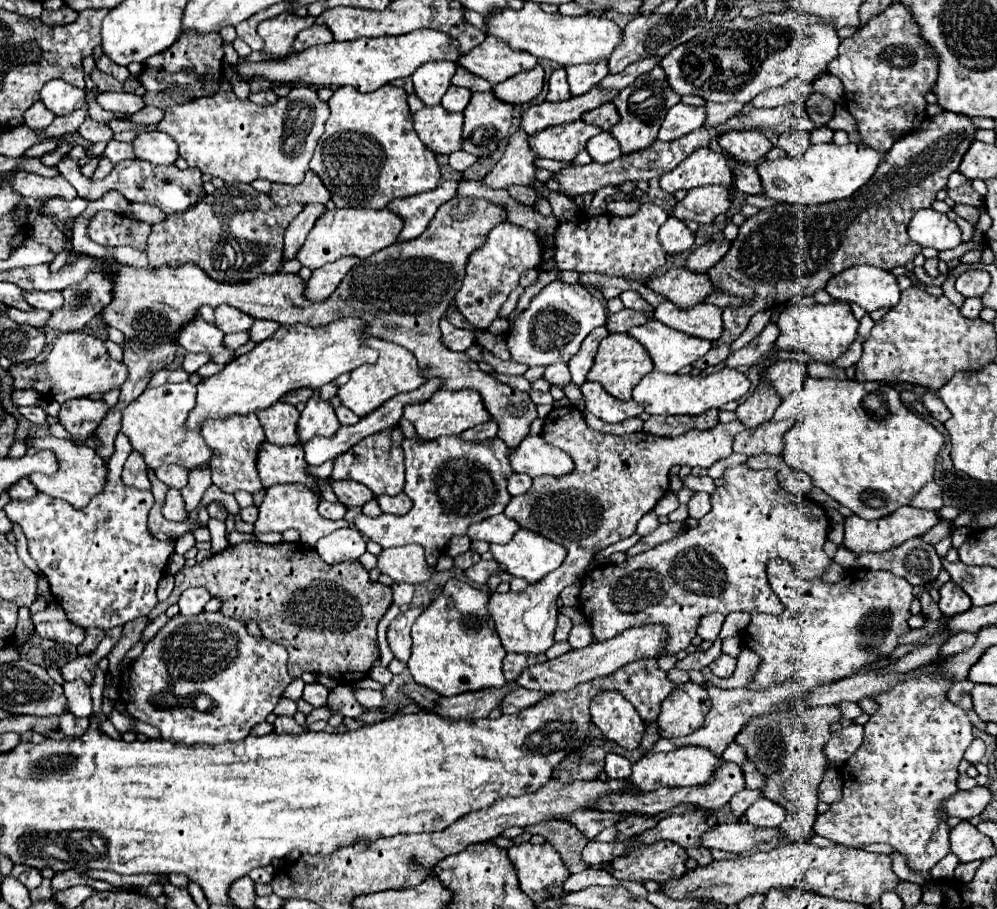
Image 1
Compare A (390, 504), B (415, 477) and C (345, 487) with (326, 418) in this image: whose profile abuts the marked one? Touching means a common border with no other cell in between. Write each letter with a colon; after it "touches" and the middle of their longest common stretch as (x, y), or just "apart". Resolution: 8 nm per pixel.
A: apart
B: apart
C: apart

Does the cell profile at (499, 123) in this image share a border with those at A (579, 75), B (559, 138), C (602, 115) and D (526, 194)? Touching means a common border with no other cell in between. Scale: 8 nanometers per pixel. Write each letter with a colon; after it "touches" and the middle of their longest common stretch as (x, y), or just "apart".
A: apart
B: apart
C: apart
D: apart

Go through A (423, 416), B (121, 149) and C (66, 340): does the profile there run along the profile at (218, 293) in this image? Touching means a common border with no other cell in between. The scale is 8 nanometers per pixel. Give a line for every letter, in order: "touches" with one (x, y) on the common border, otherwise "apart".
A: touches (477, 393)
B: apart
C: touches (127, 371)

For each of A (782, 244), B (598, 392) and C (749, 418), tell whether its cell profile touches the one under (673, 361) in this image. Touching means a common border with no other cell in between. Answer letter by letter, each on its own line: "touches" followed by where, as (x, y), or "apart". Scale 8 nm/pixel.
A: touches (702, 357)
B: apart
C: apart

